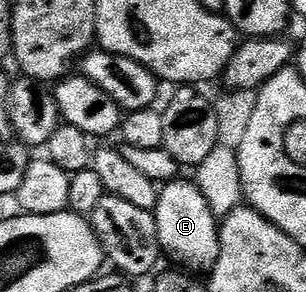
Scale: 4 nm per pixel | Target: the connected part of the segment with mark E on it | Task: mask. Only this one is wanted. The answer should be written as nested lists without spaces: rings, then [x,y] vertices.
[[[184,179],[171,180],[159,190],[154,210],[159,250],[165,258],[168,257],[171,266],[194,275],[204,275],[213,270],[219,259],[219,224],[198,185]]]

